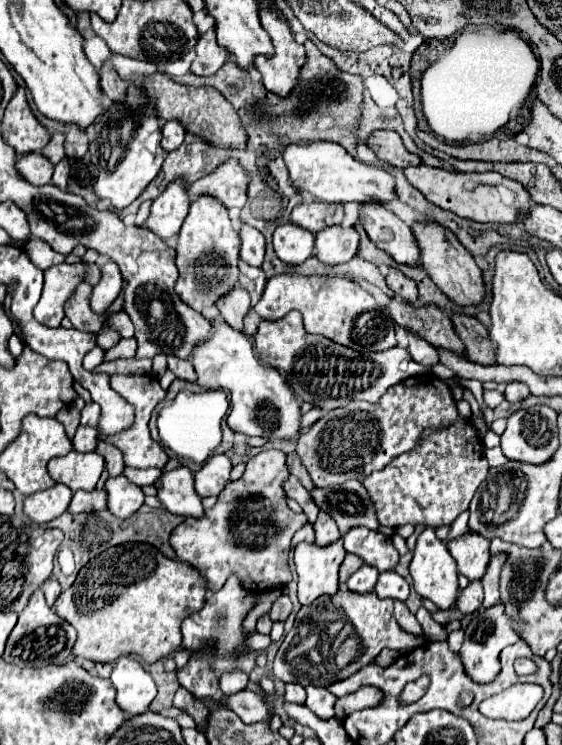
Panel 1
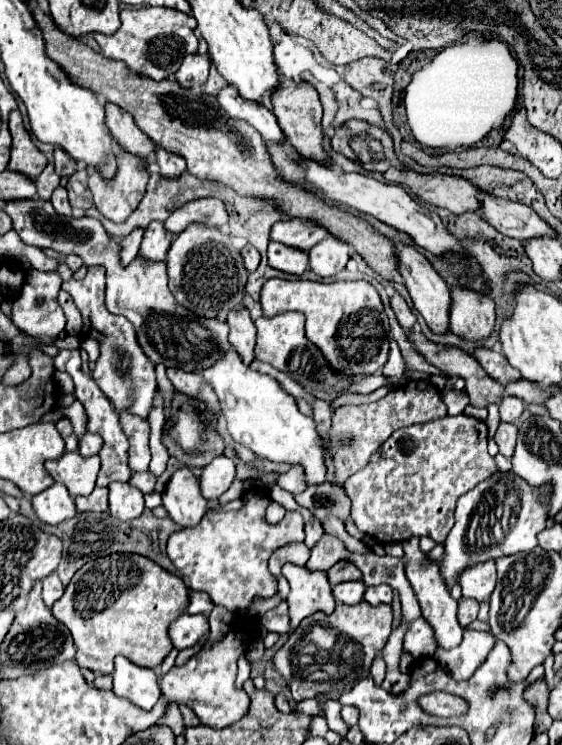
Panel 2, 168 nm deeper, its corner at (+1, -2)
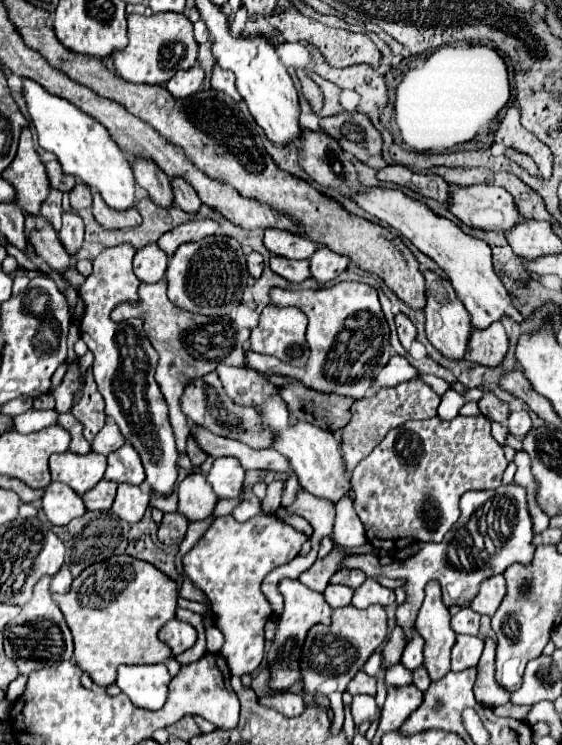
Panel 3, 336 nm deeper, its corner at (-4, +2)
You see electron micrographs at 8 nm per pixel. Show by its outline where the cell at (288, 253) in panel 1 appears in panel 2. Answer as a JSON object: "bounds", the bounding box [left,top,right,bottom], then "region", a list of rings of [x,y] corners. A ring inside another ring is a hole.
{"bounds":[269,242,309,274],"region":[[[269,242],[269,264],[277,270],[283,270],[287,274],[303,274],[309,266],[307,254],[293,248],[285,246],[281,242]]]}

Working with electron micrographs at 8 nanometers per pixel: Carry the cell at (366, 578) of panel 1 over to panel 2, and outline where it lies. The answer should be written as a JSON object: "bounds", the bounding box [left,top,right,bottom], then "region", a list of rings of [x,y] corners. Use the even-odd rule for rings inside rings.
{"bounds":[333,580,367,604],"region":[[[359,580],[359,582],[341,582],[341,584],[333,586],[335,600],[343,602],[343,604],[357,604],[357,602],[361,602],[365,590],[367,590],[367,586],[365,586],[363,580]]]}

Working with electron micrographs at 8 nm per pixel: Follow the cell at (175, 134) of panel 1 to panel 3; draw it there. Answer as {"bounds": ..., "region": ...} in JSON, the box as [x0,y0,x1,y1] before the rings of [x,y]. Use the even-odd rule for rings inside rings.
{"bounds":[172,178,202,214],"region":[[[172,178],[174,182],[174,204],[188,212],[188,214],[196,214],[202,206],[198,194],[194,194],[192,186],[186,186],[186,182],[182,182],[182,178]]]}

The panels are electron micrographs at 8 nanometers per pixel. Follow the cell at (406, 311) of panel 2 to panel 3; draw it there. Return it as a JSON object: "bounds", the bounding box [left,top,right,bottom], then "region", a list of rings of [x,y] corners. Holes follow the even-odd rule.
{"bounds":[396,314,416,350],"region":[[[398,314],[396,316],[396,328],[398,328],[398,338],[400,338],[400,344],[410,350],[410,344],[412,340],[416,338],[416,328],[414,324],[404,316],[404,314]]]}

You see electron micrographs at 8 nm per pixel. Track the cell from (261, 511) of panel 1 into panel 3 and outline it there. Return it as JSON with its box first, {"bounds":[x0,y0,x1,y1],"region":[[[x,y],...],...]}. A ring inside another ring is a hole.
{"bounds":[184,516,306,674],"region":[[[226,516],[214,520],[194,548],[184,554],[184,572],[204,592],[212,608],[214,626],[224,634],[220,656],[232,674],[250,674],[260,666],[264,658],[264,624],[272,614],[260,584],[276,566],[294,560],[306,540],[302,532],[296,532],[280,518],[254,516],[240,524],[232,516]]]}

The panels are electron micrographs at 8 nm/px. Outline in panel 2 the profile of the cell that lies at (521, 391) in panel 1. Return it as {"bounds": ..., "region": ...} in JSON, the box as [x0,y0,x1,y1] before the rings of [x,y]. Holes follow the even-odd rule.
{"bounds":[499,396,523,422],"region":[[[503,396],[499,402],[499,408],[501,408],[503,422],[515,422],[523,412],[523,400],[515,396]]]}

